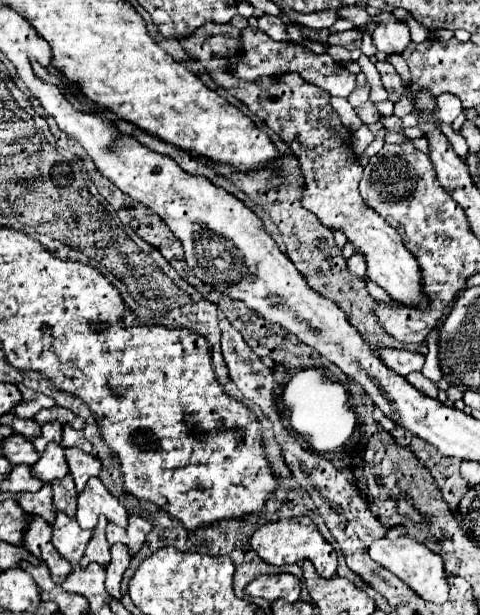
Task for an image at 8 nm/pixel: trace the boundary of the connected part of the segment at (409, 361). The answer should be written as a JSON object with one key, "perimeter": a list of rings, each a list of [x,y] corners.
{"perimeter":[[[383,349],[381,351],[381,361],[391,367],[393,371],[397,371],[399,375],[409,375],[413,371],[421,371],[425,357],[417,351],[409,351],[409,349]]]}

